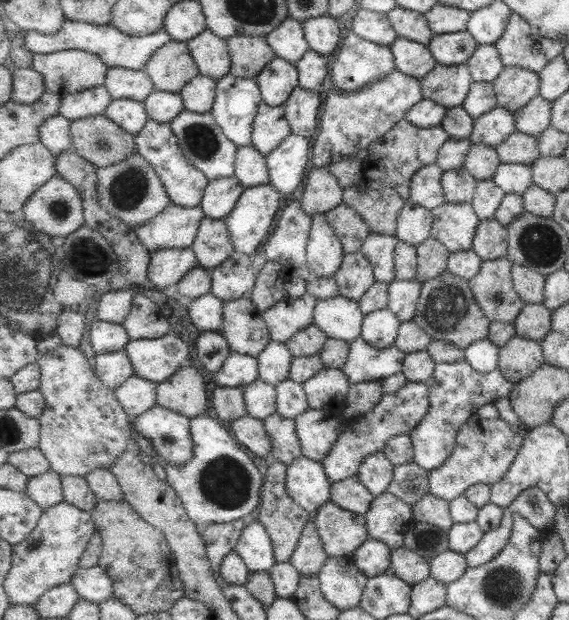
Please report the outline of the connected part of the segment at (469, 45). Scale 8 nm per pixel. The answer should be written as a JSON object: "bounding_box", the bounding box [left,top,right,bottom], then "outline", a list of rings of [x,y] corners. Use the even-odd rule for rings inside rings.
{"bounding_box":[428,32,479,64],"outline":[[[465,32],[437,34],[428,48],[439,64],[466,64],[476,52],[479,42],[473,34]]]}

